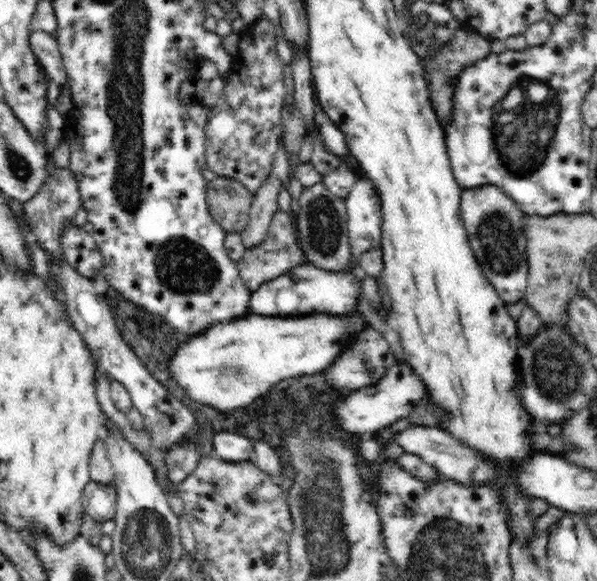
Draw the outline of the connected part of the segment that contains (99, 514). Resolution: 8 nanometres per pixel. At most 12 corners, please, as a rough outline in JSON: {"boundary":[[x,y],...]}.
{"boundary":[[89,481],[84,513],[103,522],[116,516],[116,490]]}

